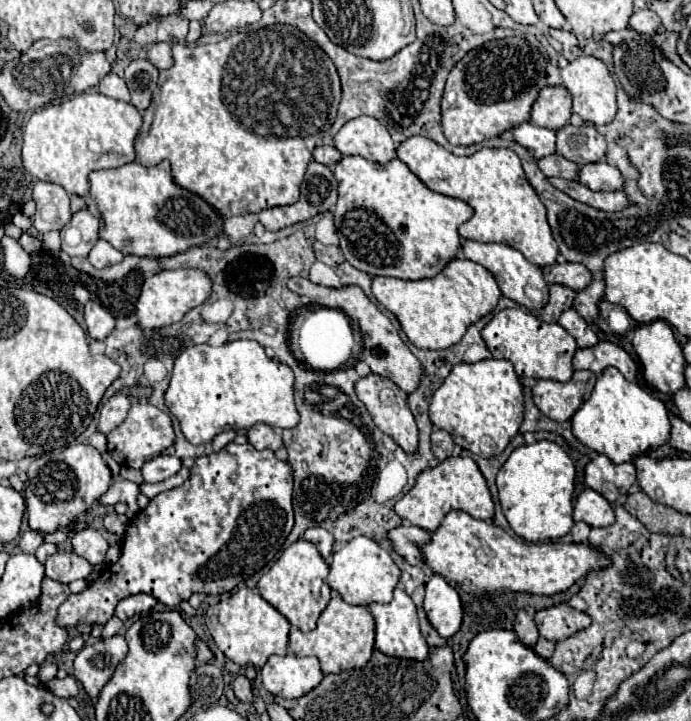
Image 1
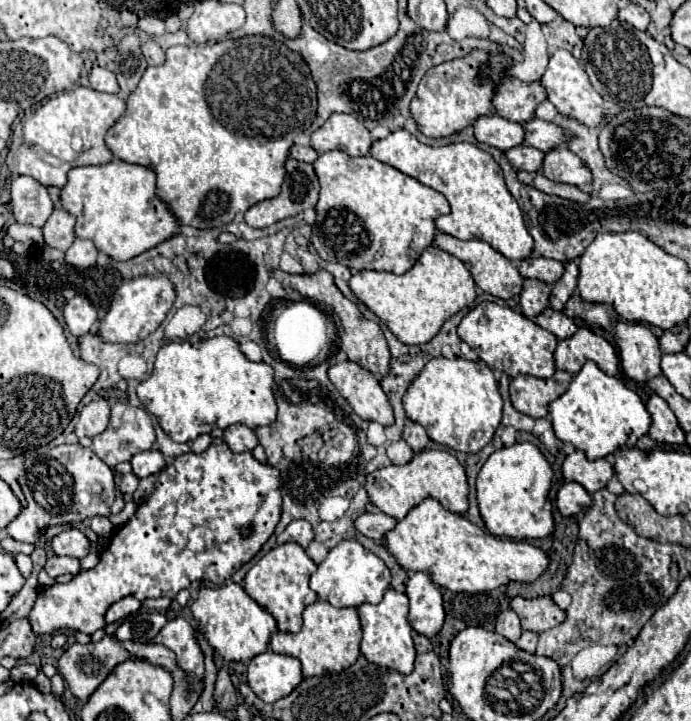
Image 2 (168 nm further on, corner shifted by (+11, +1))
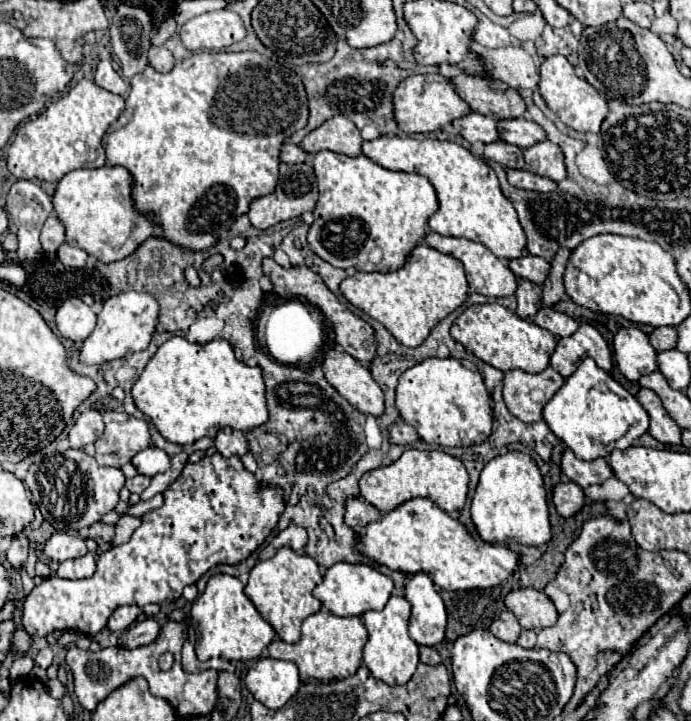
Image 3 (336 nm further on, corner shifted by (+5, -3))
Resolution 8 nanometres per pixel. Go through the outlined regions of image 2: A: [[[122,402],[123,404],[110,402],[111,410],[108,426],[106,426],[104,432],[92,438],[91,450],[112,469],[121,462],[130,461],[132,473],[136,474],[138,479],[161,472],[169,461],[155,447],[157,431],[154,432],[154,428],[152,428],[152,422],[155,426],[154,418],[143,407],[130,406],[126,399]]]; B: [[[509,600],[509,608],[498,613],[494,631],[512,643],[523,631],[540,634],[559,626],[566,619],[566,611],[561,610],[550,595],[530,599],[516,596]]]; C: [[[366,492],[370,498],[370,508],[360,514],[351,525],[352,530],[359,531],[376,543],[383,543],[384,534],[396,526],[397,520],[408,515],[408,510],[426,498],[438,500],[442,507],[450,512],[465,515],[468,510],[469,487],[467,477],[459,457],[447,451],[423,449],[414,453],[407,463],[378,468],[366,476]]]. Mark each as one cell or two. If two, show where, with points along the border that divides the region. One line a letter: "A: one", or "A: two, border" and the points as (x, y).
A: two, border (155, 447), (138, 451), (128, 460)
B: two, border (509, 606), (519, 619), (523, 630)
C: two, border (371, 507), (391, 515), (396, 521)

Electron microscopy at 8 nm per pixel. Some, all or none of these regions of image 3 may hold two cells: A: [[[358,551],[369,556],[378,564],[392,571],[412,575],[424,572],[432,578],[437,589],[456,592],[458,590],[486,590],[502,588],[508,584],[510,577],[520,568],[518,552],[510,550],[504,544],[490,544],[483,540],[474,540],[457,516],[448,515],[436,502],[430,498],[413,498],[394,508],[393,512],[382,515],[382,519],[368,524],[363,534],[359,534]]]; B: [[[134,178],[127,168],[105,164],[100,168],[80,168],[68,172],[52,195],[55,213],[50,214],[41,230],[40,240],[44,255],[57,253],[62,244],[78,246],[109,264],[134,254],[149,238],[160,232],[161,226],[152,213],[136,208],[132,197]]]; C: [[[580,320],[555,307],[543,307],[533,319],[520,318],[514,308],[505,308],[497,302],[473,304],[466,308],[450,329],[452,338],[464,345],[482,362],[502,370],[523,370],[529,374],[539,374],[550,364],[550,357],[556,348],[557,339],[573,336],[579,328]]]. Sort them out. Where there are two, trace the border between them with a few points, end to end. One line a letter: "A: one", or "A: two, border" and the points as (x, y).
A: one
B: two, border (55, 213), (65, 228), (66, 242)
C: two, border (533, 319), (535, 323), (549, 331), (556, 339)

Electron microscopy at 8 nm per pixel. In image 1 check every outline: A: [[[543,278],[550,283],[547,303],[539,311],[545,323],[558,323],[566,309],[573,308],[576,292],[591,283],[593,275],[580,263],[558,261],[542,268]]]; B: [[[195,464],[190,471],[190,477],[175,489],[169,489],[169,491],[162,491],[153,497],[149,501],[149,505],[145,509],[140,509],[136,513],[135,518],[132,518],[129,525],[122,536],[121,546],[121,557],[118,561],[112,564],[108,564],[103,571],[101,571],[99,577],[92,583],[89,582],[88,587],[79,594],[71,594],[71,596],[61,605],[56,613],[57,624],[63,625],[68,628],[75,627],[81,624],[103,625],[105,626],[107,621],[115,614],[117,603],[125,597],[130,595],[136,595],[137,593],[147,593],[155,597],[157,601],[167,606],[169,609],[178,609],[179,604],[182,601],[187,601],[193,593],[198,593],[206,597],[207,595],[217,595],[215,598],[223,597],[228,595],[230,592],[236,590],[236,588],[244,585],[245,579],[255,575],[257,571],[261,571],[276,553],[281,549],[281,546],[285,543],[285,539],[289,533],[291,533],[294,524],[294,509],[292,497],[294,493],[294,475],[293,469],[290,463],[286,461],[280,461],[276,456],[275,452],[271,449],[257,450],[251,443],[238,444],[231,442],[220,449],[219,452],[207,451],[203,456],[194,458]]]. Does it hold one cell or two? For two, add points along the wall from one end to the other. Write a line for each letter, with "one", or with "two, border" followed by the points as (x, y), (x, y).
A: two, border (550, 284), (564, 284), (575, 292)
B: one

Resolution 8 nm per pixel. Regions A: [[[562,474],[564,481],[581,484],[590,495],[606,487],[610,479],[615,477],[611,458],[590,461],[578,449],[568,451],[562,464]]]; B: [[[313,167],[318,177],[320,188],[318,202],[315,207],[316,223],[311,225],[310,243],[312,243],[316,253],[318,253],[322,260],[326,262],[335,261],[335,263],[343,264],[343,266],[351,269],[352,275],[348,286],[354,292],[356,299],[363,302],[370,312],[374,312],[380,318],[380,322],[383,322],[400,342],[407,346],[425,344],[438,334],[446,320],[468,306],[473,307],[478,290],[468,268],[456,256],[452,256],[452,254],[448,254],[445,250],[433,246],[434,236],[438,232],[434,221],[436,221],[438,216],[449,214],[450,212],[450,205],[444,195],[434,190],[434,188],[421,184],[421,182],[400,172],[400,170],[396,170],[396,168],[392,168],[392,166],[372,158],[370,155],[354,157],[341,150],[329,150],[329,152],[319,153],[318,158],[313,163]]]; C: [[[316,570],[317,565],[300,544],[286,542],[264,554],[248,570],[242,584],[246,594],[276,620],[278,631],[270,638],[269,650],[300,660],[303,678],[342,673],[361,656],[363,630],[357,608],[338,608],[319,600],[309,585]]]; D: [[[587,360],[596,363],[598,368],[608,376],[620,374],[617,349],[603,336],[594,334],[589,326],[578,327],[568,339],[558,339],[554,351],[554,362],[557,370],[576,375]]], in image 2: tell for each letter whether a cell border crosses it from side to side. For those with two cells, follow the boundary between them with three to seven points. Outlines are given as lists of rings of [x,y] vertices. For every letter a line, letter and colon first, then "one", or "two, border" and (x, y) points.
A: one
B: two, border (432, 245), (430, 244), (415, 262), (402, 273), (376, 269), (361, 269), (352, 272)
C: two, border (318, 599), (303, 610), (301, 628), (298, 631), (278, 631)
D: one

